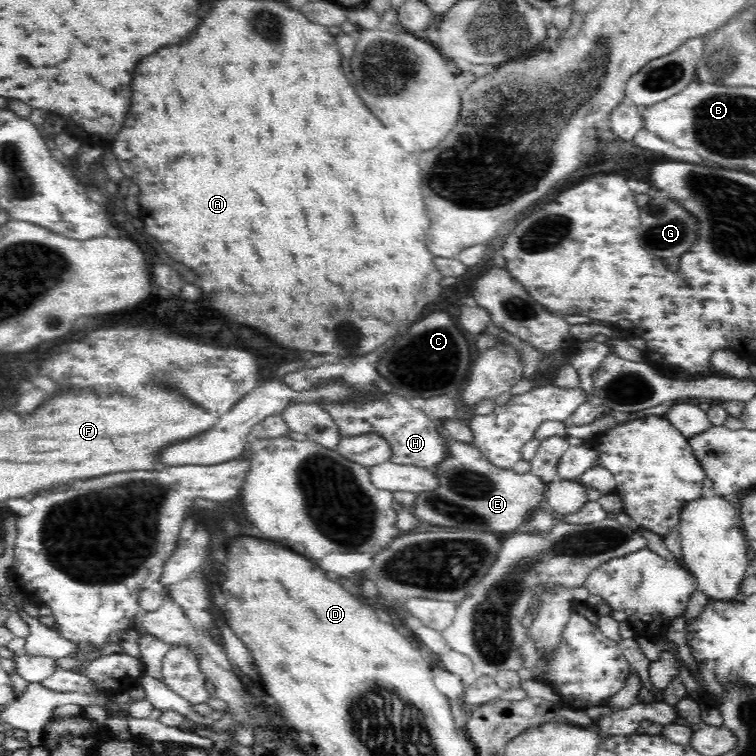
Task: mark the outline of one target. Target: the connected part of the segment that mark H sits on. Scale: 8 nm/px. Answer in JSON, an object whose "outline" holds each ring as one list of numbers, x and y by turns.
{"outline":[[378,387,368,396,354,396,352,400,322,400,320,403,340,429,343,437,374,432,380,434,392,447,390,461,396,464,433,468,450,456,446,447,445,432,439,422,426,416,422,410,410,405,410,399,404,399,393,392,380,391]]}

